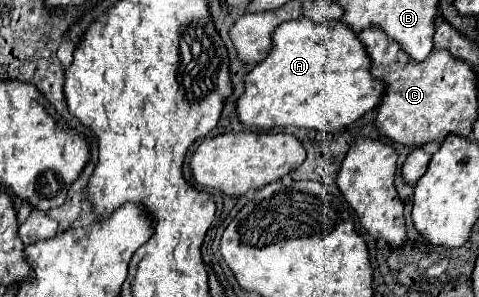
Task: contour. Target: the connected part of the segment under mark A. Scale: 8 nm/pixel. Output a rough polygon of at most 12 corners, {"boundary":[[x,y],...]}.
{"boundary":[[341,21],[275,27],[245,127],[337,131],[383,85]]}

